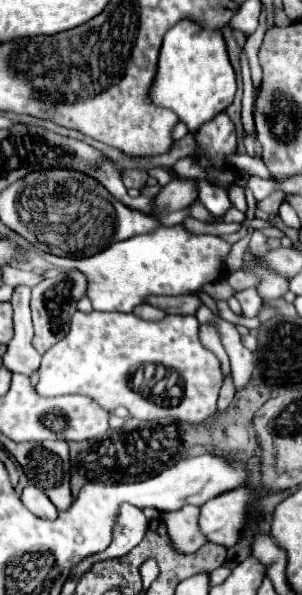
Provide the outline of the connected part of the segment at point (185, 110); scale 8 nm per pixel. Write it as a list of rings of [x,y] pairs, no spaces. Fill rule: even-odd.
[[[187,19],[167,31],[149,91],[149,99],[155,107],[173,111],[179,121],[187,125],[189,133],[197,133],[203,123],[211,121],[231,105],[235,89],[235,73],[219,31],[205,31]]]

